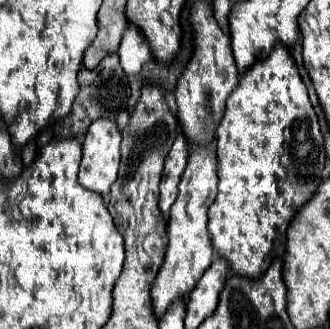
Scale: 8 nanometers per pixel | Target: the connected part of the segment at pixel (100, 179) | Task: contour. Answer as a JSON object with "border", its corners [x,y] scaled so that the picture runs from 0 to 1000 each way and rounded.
{"border":[[[288,362],[258,404],[239,556],[258,574],[330,593],[361,514],[367,398],[342,362]]]}

